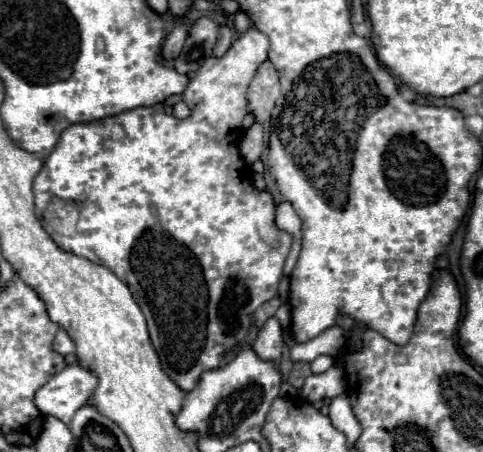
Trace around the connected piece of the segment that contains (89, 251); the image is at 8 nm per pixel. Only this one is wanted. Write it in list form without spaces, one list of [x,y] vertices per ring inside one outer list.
[[[248,29],[244,35],[240,35],[232,43],[232,47],[226,51],[224,57],[208,57],[204,61],[204,65],[200,67],[198,75],[190,81],[190,85],[184,91],[184,103],[192,109],[192,115],[188,119],[176,119],[176,117],[168,115],[164,111],[164,103],[158,103],[152,107],[136,107],[136,109],[130,109],[120,115],[106,117],[106,119],[100,119],[94,123],[86,123],[86,125],[78,123],[78,125],[68,127],[62,133],[60,141],[56,143],[54,151],[50,153],[50,157],[44,161],[42,171],[34,179],[34,193],[40,193],[40,191],[54,191],[56,193],[50,199],[50,205],[46,207],[46,211],[42,213],[42,223],[44,223],[46,231],[48,231],[50,221],[58,223],[58,227],[54,225],[54,229],[58,229],[58,231],[54,231],[54,233],[60,233],[60,235],[52,235],[52,239],[64,251],[72,251],[76,255],[82,255],[94,263],[108,267],[112,273],[116,273],[130,287],[130,291],[138,299],[142,313],[146,315],[150,339],[152,339],[154,349],[160,355],[162,367],[182,391],[190,391],[196,385],[198,377],[206,369],[220,367],[220,361],[226,351],[230,351],[232,347],[246,341],[246,335],[254,325],[254,317],[252,317],[254,311],[278,293],[278,281],[282,277],[282,267],[284,267],[286,255],[292,245],[292,237],[286,231],[280,231],[274,223],[274,207],[276,207],[274,199],[270,197],[270,193],[258,191],[250,183],[252,173],[246,167],[246,175],[244,175],[244,161],[238,151],[238,131],[236,129],[242,129],[240,121],[246,117],[246,87],[248,87],[250,79],[254,77],[256,69],[260,67],[260,63],[264,63],[268,59],[268,47],[270,47],[270,41],[264,33],[260,33],[258,29]]]

